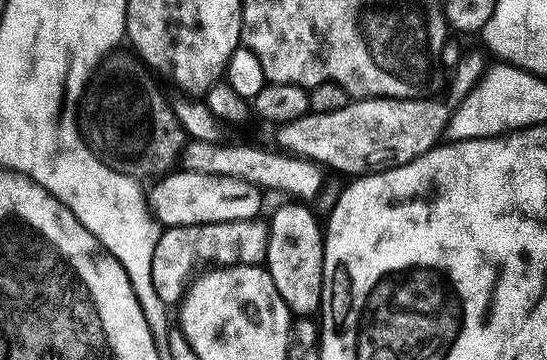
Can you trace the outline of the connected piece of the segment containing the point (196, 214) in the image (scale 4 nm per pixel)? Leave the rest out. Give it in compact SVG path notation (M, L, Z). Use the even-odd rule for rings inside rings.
M172 172L160 177L152 186L155 187L149 190L149 210L155 221L164 227L259 218L265 196L264 191L253 183L229 175Z

